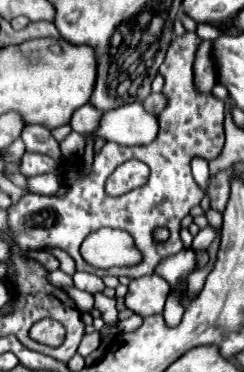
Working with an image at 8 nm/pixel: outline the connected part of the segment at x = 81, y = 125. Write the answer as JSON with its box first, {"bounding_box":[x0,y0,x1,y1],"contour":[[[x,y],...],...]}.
{"bounding_box":[70,103,102,133],"contour":[[[86,103],[74,111],[74,115],[70,119],[70,127],[78,133],[92,133],[98,127],[100,117],[102,117],[102,111],[92,109],[92,105]]]}

